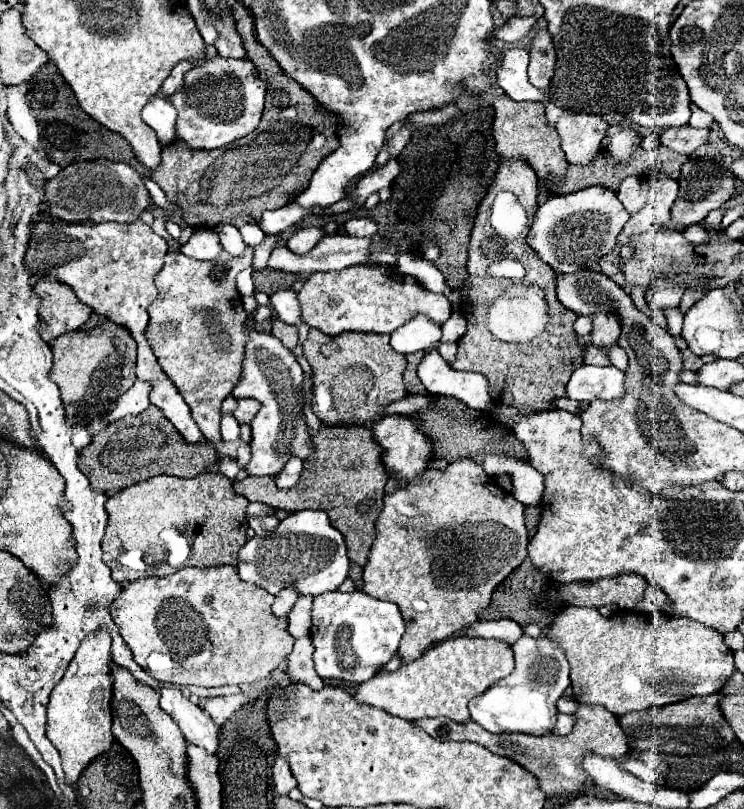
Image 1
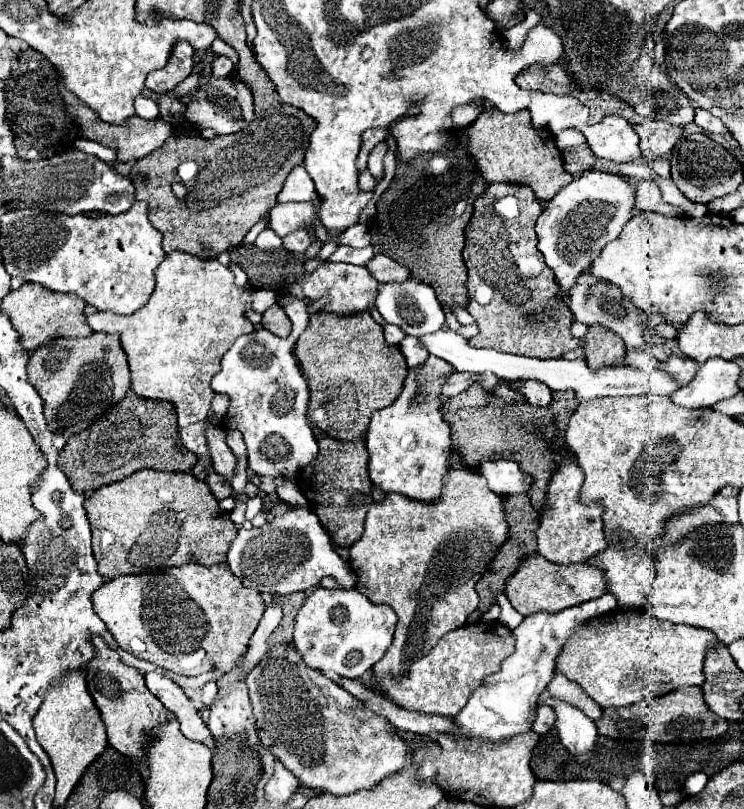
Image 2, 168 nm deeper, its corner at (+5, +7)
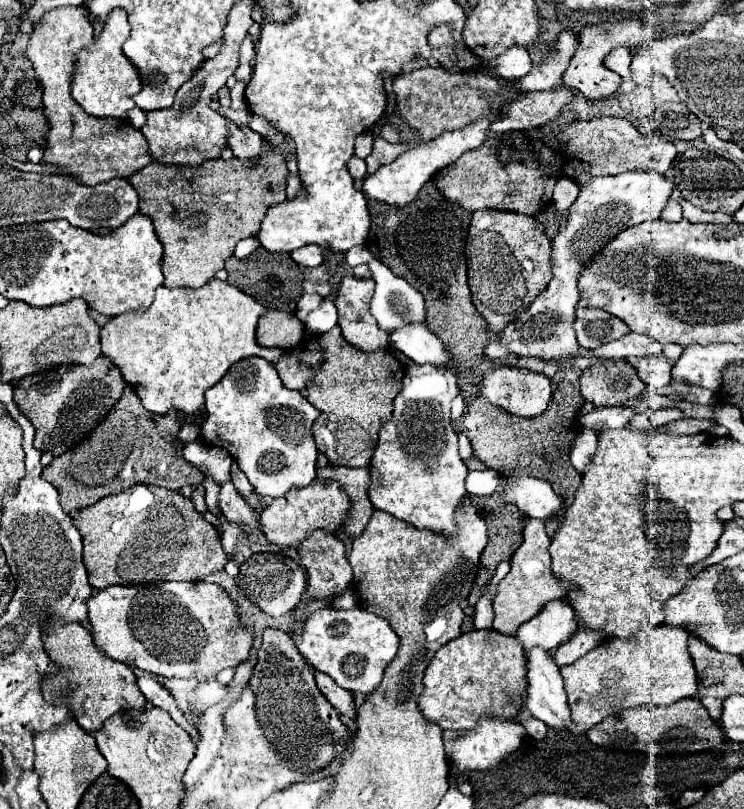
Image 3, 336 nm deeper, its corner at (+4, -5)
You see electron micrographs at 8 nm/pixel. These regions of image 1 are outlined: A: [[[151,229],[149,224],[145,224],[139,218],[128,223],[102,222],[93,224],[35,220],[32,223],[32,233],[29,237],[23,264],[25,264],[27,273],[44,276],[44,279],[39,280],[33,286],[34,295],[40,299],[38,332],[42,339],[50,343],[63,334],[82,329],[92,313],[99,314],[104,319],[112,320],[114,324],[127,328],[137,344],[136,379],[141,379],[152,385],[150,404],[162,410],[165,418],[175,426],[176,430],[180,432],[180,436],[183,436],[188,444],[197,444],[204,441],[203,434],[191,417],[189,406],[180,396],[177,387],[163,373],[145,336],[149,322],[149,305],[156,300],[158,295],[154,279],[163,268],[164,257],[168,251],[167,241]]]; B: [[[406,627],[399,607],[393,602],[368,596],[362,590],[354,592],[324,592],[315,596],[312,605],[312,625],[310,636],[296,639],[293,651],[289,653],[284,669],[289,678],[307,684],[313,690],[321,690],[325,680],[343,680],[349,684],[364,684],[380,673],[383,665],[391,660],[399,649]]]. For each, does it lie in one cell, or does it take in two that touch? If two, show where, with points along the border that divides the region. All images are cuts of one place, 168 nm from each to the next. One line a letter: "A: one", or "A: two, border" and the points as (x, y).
A: two, border (44, 277), (53, 278), (64, 283), (93, 312)
B: two, border (310, 636), (314, 670), (324, 680)

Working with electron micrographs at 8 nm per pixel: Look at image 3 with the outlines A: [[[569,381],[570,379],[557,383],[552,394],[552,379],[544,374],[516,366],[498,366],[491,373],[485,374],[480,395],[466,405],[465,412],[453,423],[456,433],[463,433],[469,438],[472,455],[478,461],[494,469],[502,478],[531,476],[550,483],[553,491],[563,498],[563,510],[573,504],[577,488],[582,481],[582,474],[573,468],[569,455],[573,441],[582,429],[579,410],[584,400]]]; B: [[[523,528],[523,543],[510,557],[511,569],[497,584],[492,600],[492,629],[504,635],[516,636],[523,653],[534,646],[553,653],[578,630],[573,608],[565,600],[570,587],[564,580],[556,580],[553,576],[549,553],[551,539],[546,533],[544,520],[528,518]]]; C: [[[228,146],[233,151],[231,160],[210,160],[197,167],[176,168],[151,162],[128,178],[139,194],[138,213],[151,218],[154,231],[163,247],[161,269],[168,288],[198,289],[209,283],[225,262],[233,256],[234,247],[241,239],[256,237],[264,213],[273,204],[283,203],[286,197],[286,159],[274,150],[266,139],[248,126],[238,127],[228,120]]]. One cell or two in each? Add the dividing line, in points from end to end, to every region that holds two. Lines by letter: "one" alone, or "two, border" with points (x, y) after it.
A: two, border (552, 394), (547, 406), (535, 416), (512, 414), (480, 395)
B: two, border (564, 600), (558, 598), (549, 600), (516, 629), (516, 635)
C: two, border (265, 139), (262, 142), (262, 152), (256, 159), (239, 159), (234, 157)

